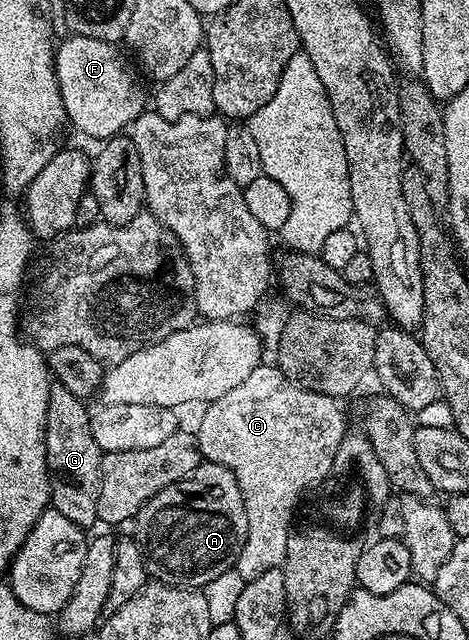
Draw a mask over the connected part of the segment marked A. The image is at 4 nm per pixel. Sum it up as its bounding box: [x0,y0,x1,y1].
[134,461,246,588]

